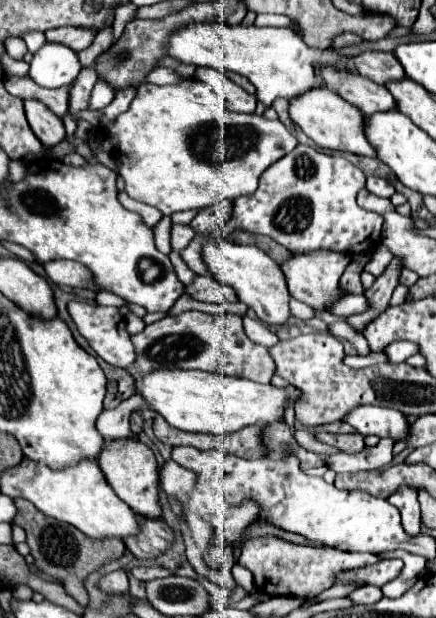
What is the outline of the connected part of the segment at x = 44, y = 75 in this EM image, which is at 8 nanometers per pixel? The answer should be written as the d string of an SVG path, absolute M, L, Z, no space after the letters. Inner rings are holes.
M43 44L31 60L29 76L43 88L61 88L71 84L81 70L77 54L63 44Z

